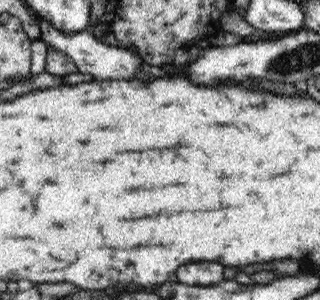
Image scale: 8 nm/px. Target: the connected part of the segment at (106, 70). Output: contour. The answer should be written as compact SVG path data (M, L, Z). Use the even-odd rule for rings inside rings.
M36 17L36 19L41 28L41 41L43 41L47 47L53 47L69 56L69 58L72 58L74 64L77 66L78 72L93 75L95 82L115 80L115 78L131 80L137 70L142 70L140 68L142 62L139 56L133 54L123 46L117 48L108 46L103 39L96 38L90 29L77 33L65 33L55 29L43 18Z

